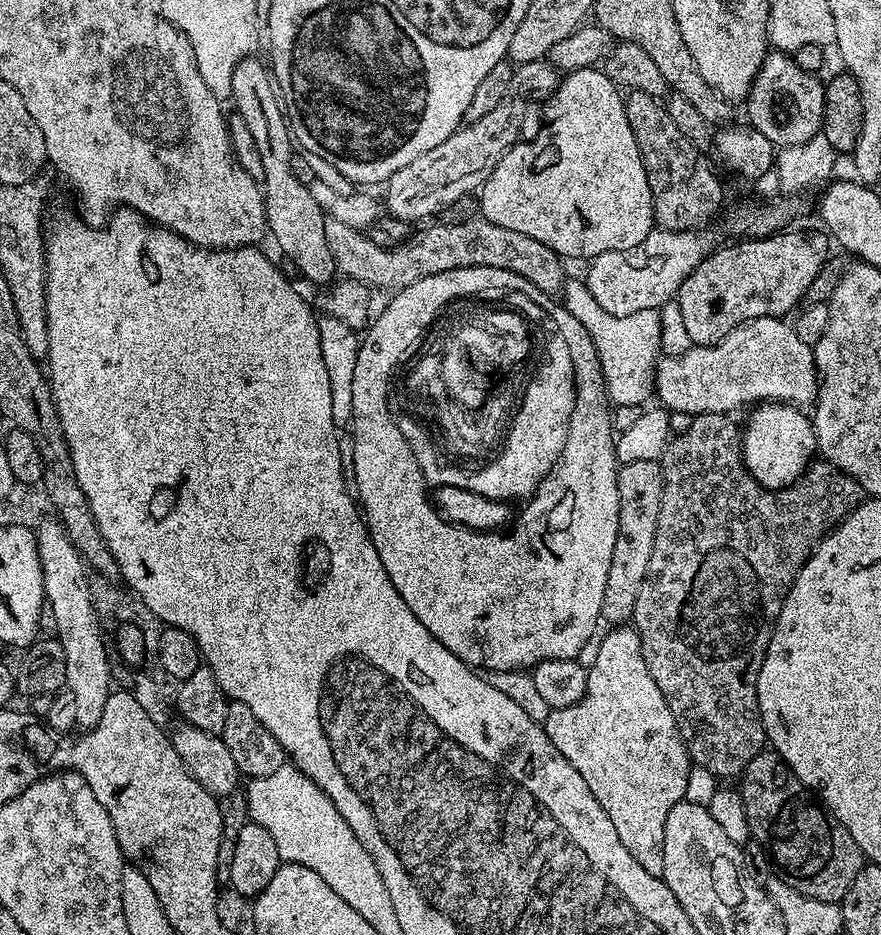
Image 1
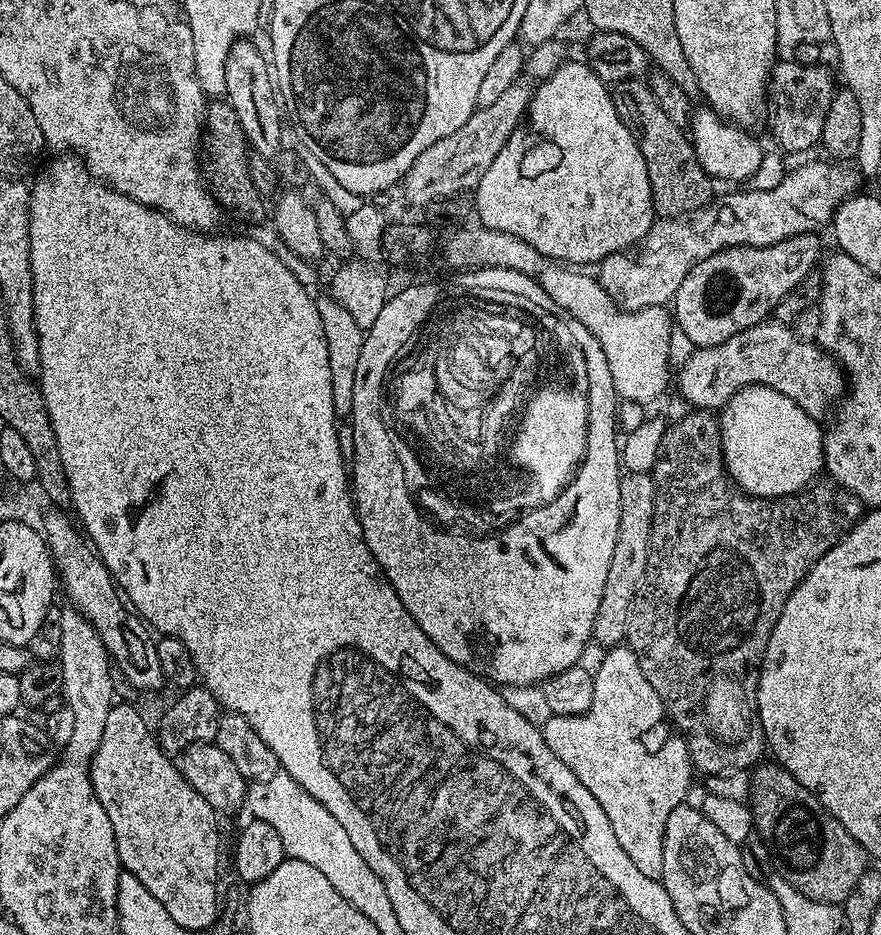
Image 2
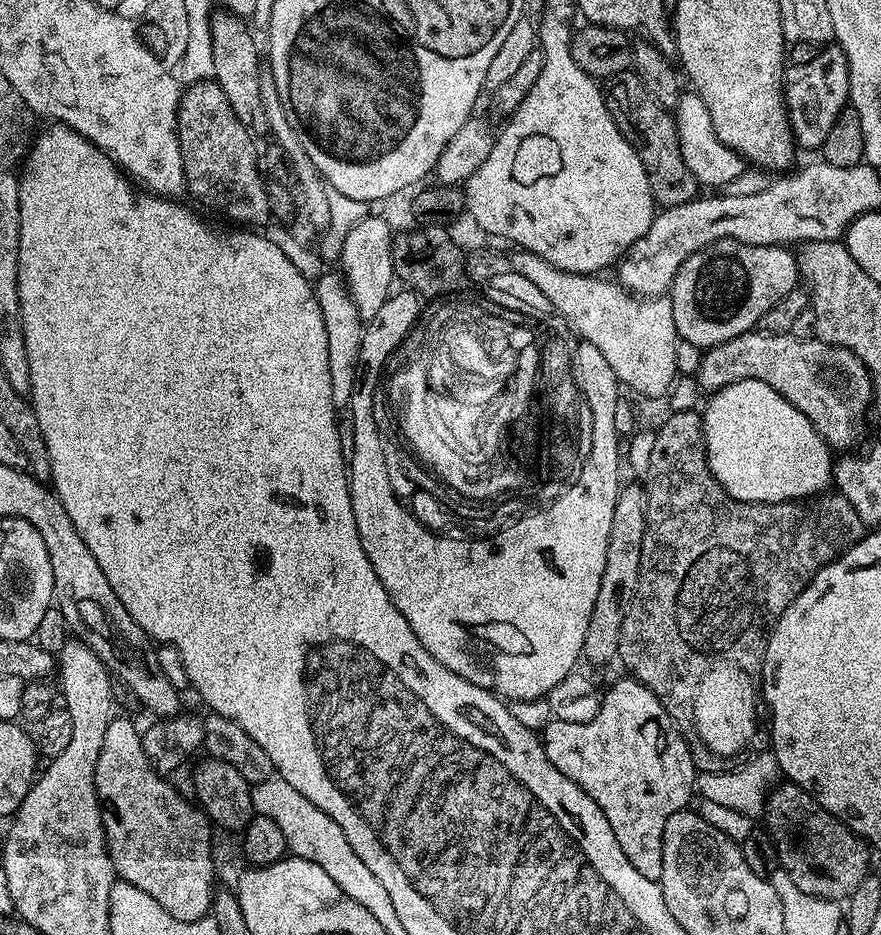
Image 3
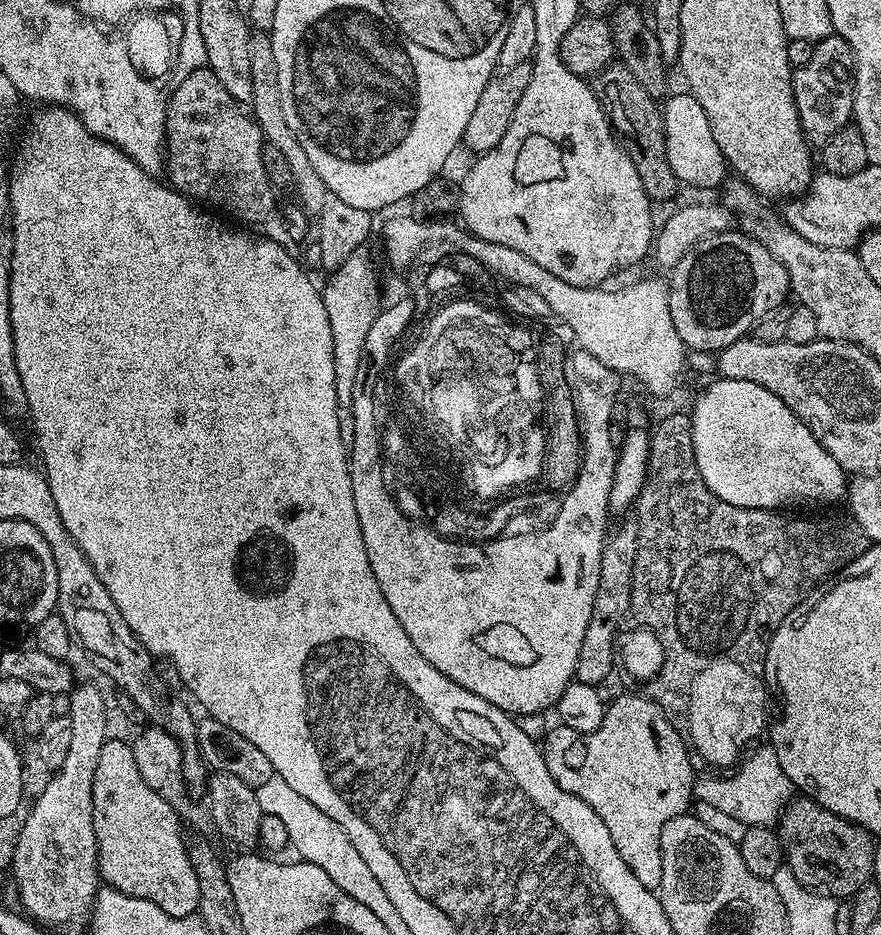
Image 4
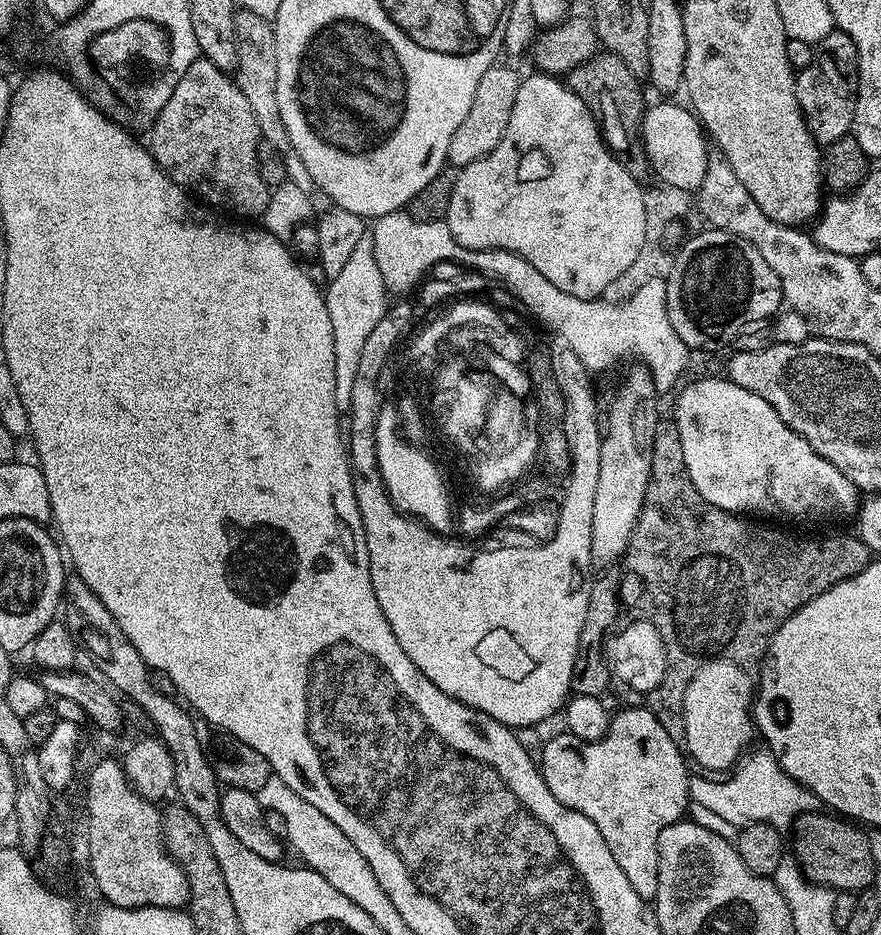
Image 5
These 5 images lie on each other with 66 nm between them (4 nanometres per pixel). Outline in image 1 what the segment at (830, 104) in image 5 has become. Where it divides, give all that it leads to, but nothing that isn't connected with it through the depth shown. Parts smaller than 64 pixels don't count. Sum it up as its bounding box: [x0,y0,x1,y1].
[746,51,825,149]

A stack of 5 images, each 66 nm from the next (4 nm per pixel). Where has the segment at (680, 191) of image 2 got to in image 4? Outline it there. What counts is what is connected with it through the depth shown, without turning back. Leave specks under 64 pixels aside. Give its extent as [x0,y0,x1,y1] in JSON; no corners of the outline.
[594,62,678,201]

